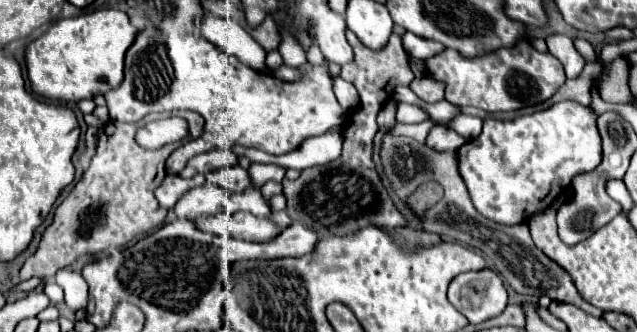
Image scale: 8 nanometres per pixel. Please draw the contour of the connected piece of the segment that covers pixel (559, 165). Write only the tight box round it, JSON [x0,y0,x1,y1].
[458,102,602,224]

